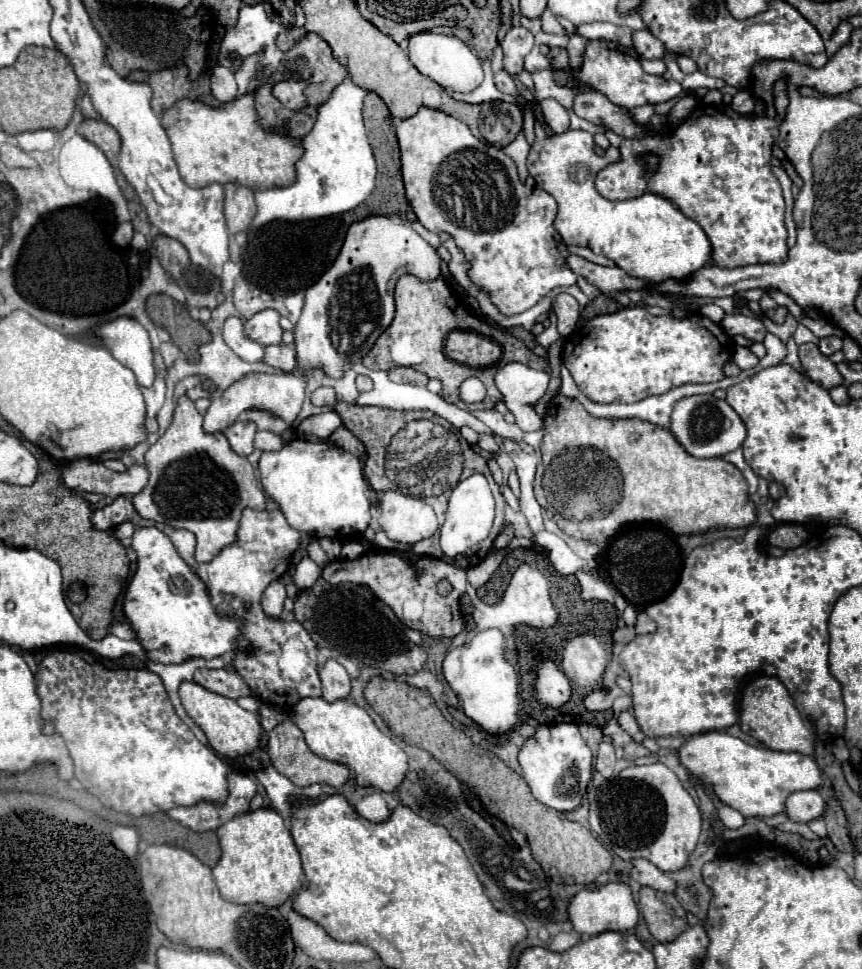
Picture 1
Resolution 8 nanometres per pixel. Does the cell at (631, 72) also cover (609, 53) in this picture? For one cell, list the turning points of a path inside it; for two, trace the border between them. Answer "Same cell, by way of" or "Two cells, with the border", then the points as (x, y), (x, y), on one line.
Same cell, by way of (620, 63)

